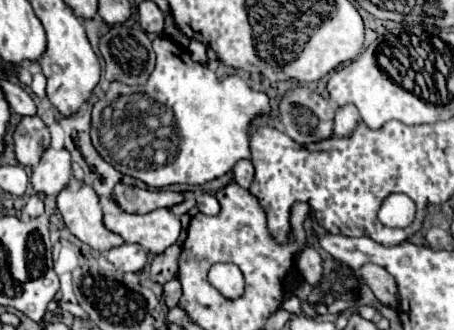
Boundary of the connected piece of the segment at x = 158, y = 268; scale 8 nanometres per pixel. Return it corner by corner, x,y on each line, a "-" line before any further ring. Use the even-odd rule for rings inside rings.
170,245
164,253
160,253
150,263
150,277
152,277
152,281
164,285
166,281
174,279
178,275
178,257
180,257
180,247
178,245

